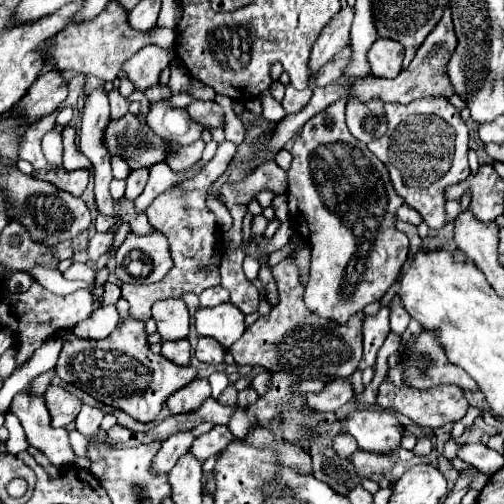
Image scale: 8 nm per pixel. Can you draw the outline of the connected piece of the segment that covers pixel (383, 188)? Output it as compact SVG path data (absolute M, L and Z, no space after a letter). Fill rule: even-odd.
M344 99L314 115L292 143L292 165L288 169L288 209L296 231L310 243L312 261L304 301L310 311L336 323L346 323L350 315L362 311L368 303L378 301L396 281L406 261L410 241L396 231L396 209L404 203L392 189L384 163L358 139L354 139L344 121Z

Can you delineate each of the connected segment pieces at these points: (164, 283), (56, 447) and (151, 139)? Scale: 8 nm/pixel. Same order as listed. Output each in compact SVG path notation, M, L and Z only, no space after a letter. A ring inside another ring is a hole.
M168 189L166 193L156 197L154 203L146 209L146 217L154 227L158 227L158 231L162 231L168 237L174 267L158 283L150 283L150 285L122 283L120 286L121 296L129 303L130 315L142 323L150 319L150 307L154 301L168 299L168 297L180 297L182 293L188 293L188 291L194 291L198 295L200 291L220 283L220 273L216 267L208 269L206 273L198 271L198 265L208 265L210 257L220 249L220 241L216 237L216 229L218 229L216 217L206 207L206 191L176 193Z
M26 387L12 399L10 411L20 419L28 443L40 449L58 469L74 465L74 451L68 443L68 431L54 429L50 425L50 413L46 409L44 395L32 395Z
M124 115L118 121L110 121L106 129L106 147L110 155L120 155L126 161L140 161L140 167L152 167L164 161L164 153L172 143L156 137L146 123L140 123L136 115Z

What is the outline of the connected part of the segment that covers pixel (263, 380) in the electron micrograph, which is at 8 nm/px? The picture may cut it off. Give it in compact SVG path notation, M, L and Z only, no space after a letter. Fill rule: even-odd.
M260 373L252 379L250 387L258 393L258 395L264 395L268 391L268 383L270 383L270 373Z

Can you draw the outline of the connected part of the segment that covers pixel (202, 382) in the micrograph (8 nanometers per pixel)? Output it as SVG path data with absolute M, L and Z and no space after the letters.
M196 377L192 383L188 383L186 387L174 391L166 405L172 413L188 413L188 411L194 411L202 405L202 401L210 397L210 385L206 379L202 377Z

